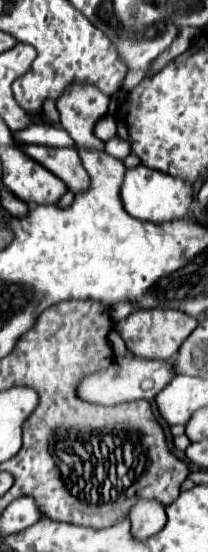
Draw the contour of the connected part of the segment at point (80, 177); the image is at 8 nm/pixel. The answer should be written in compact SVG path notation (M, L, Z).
M24 145L24 153L34 161L42 163L48 171L66 181L68 189L78 193L90 183L78 151L72 147L44 147L44 145Z

